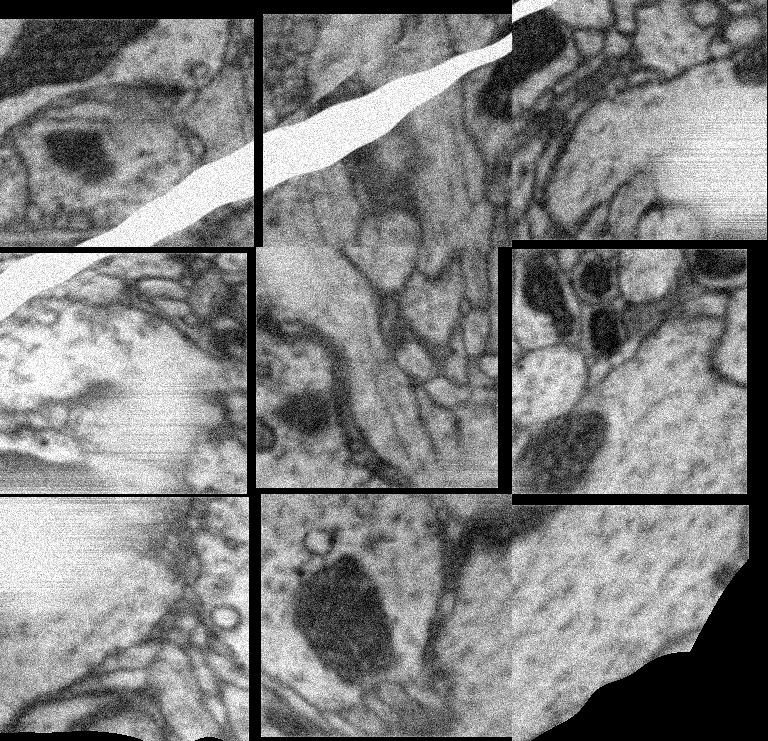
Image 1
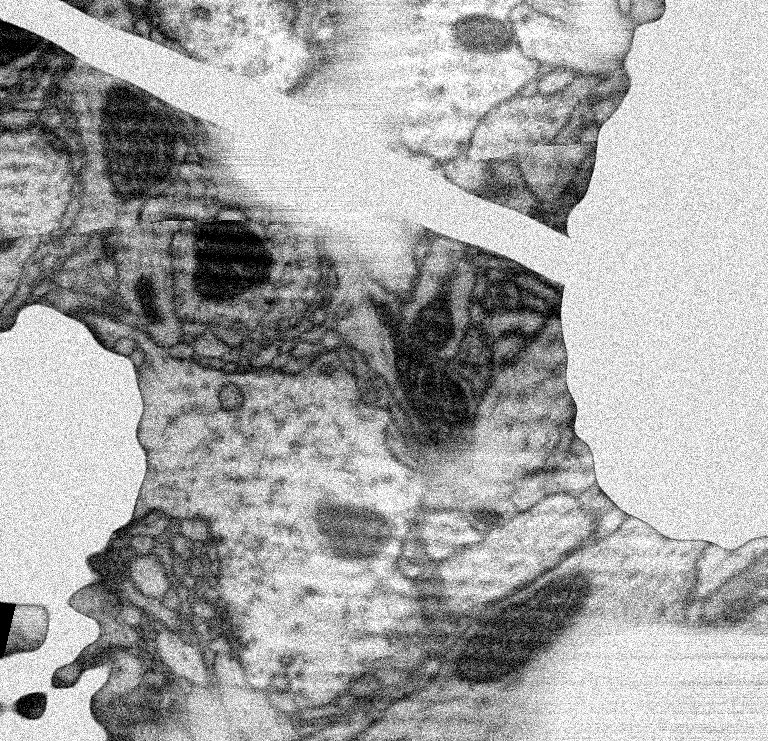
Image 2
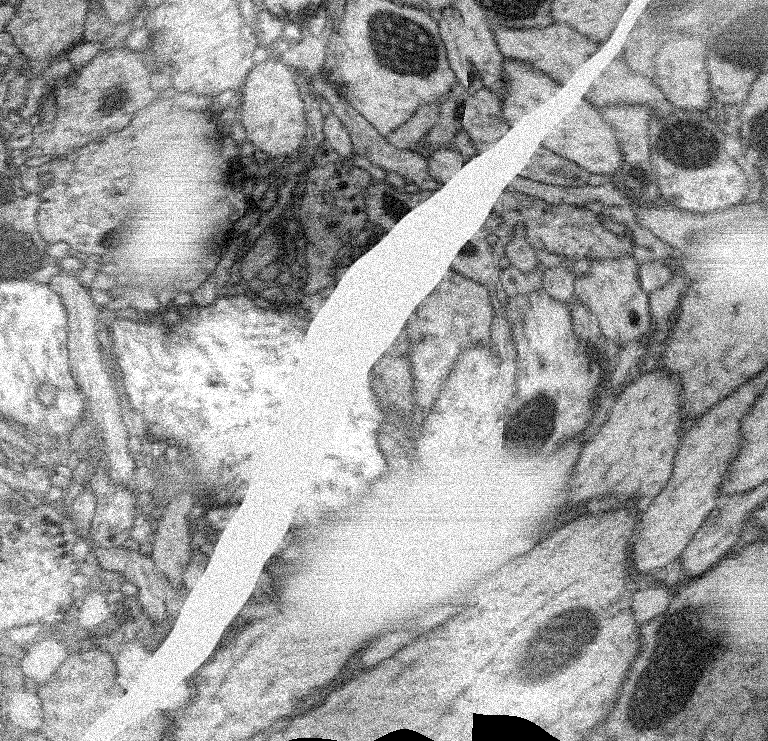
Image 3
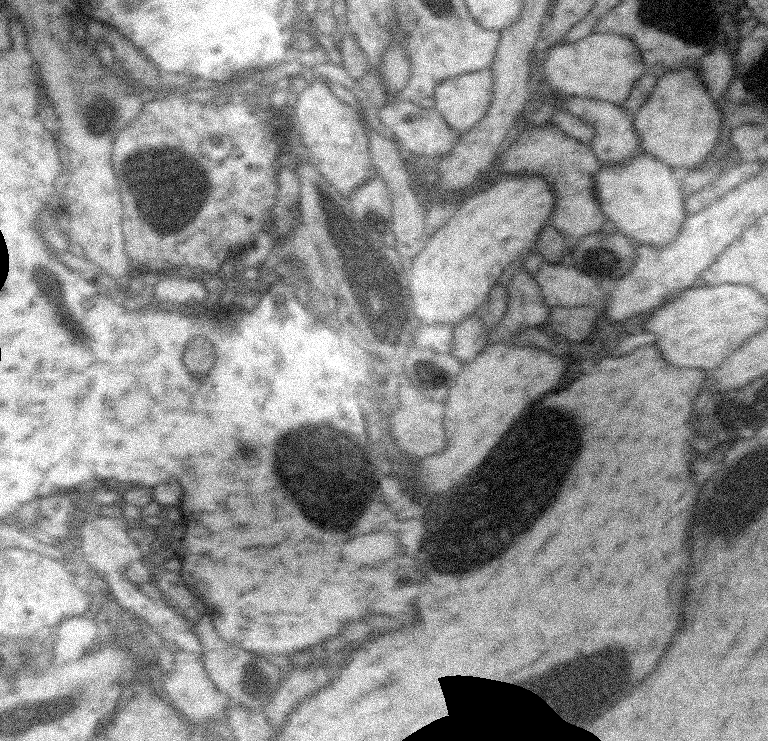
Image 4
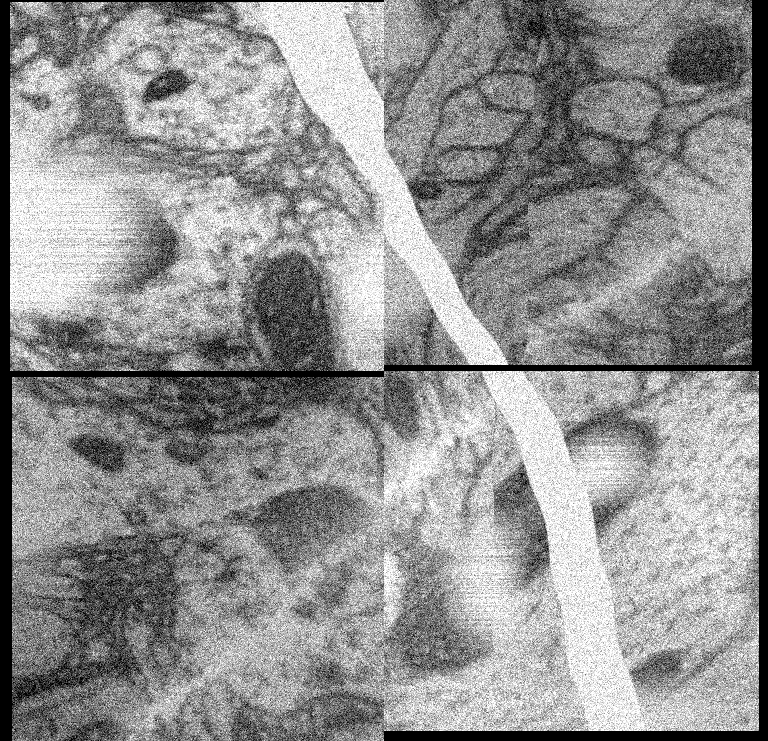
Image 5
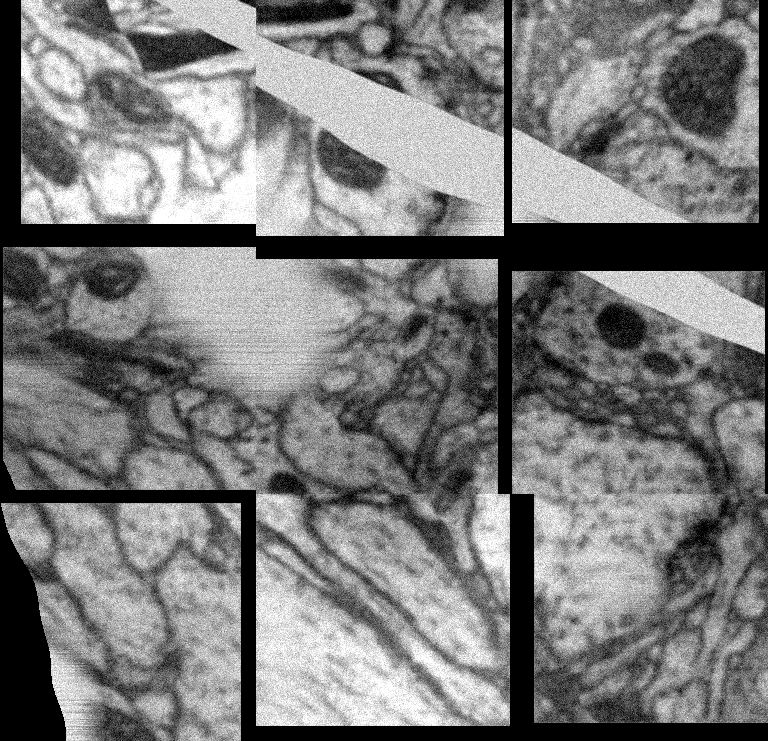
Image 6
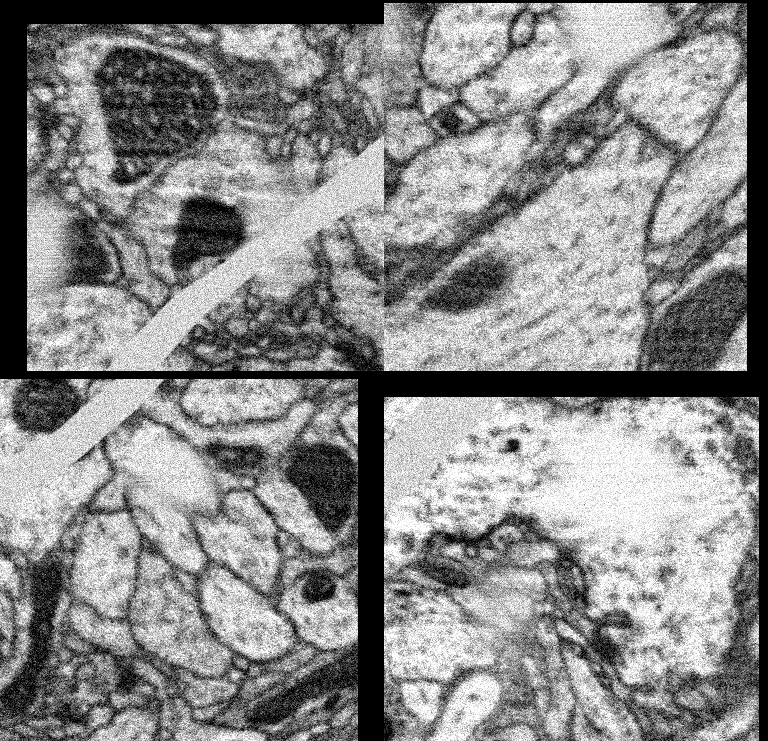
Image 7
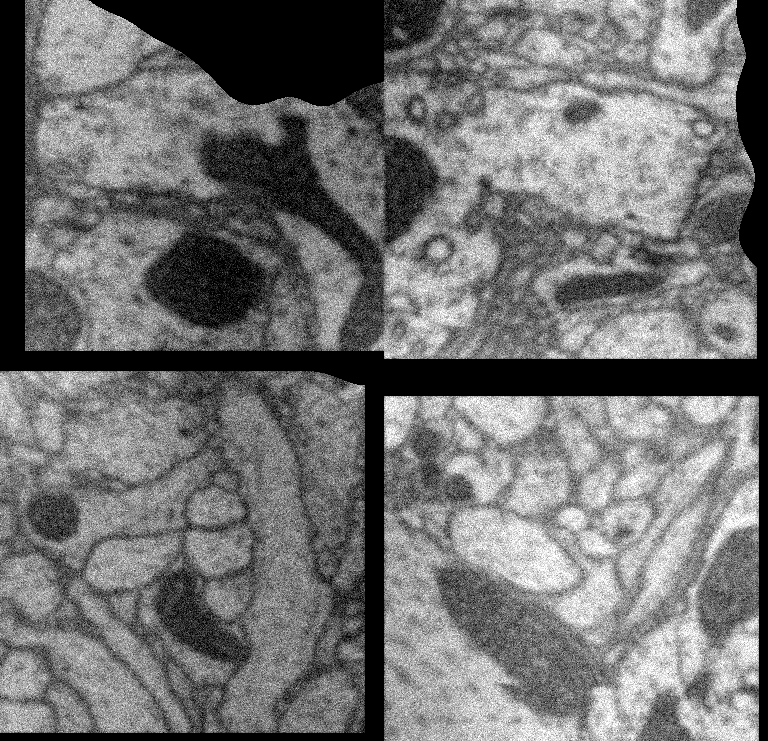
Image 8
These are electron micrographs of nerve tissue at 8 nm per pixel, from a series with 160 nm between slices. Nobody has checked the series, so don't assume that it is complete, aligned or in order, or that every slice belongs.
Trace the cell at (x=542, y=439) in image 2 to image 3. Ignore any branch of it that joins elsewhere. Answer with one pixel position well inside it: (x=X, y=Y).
(x=475, y=419)

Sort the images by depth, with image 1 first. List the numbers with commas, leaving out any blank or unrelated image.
1, 8, 5, 4, 2, 7, 6, 3

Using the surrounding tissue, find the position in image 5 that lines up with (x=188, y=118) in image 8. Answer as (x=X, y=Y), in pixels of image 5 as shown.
(x=162, y=76)

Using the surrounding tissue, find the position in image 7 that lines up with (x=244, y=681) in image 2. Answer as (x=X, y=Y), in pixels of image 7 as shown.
(x=609, y=710)

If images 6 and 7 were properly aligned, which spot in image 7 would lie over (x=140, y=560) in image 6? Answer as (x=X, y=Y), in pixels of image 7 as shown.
(x=661, y=158)

